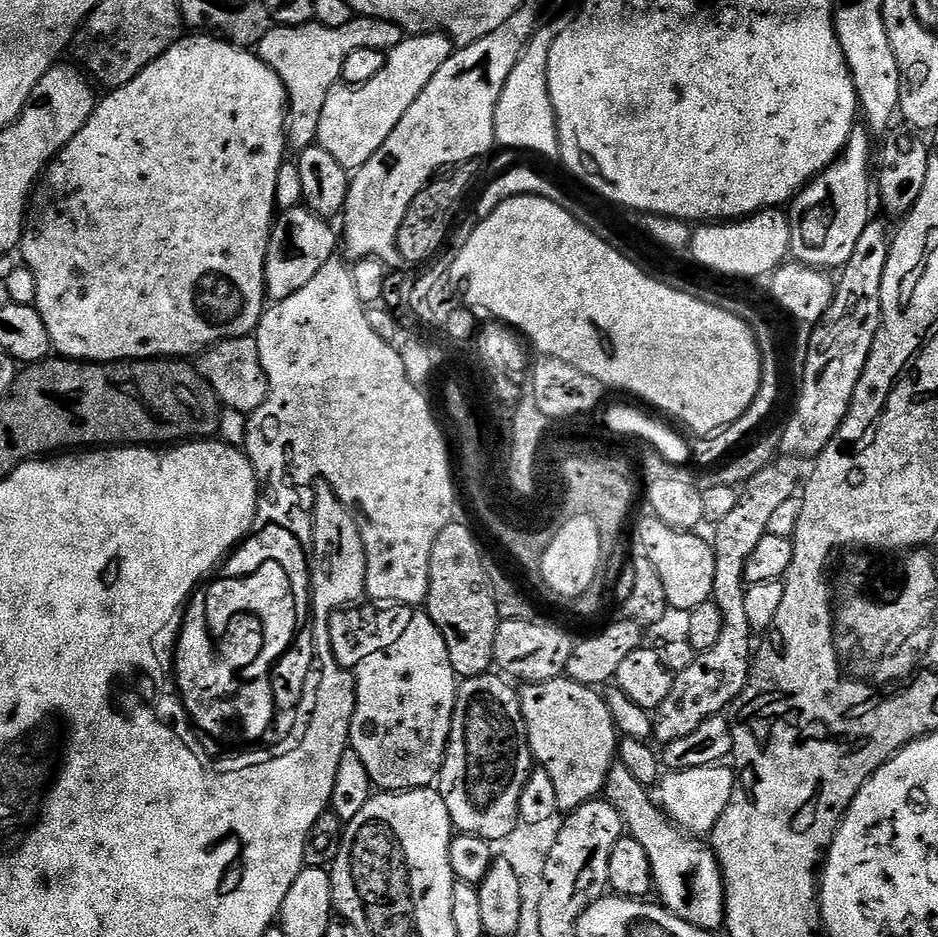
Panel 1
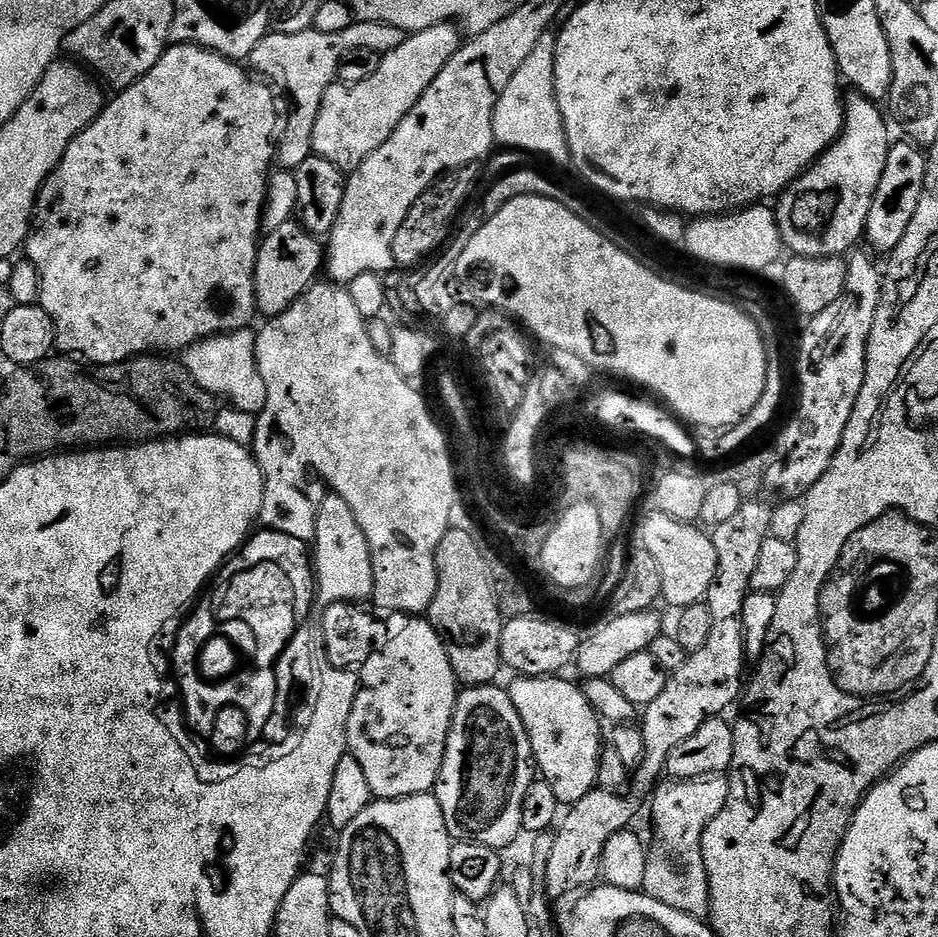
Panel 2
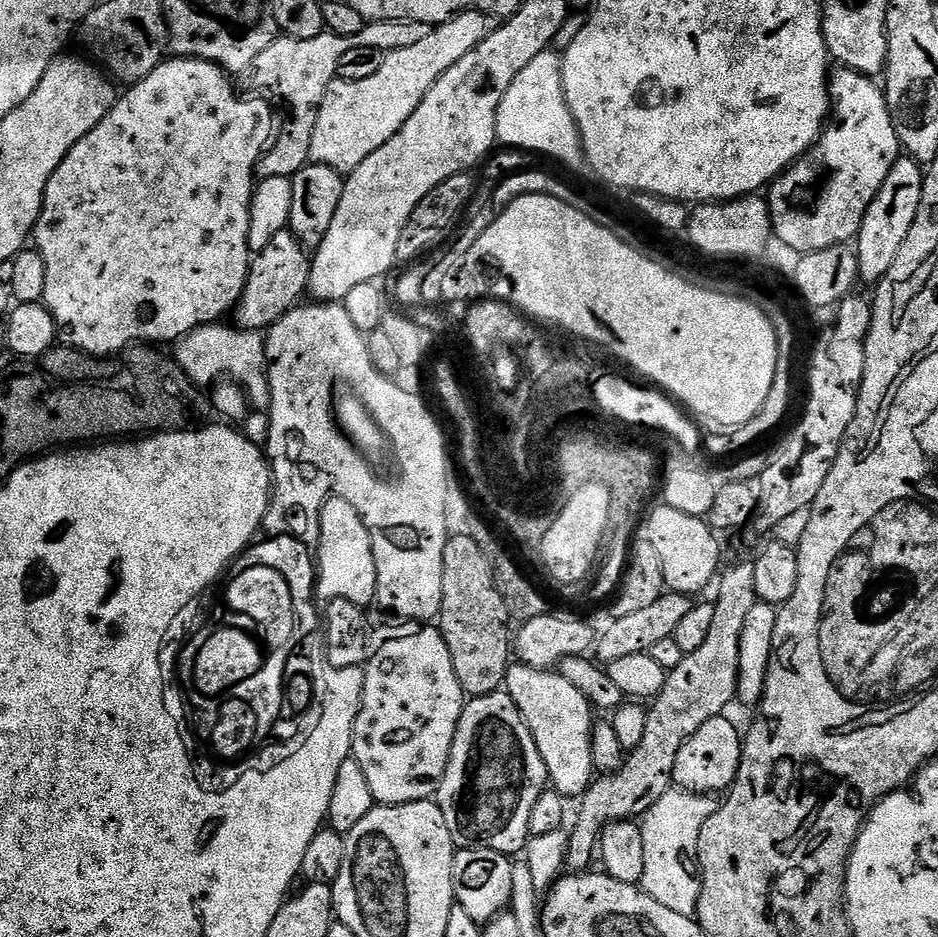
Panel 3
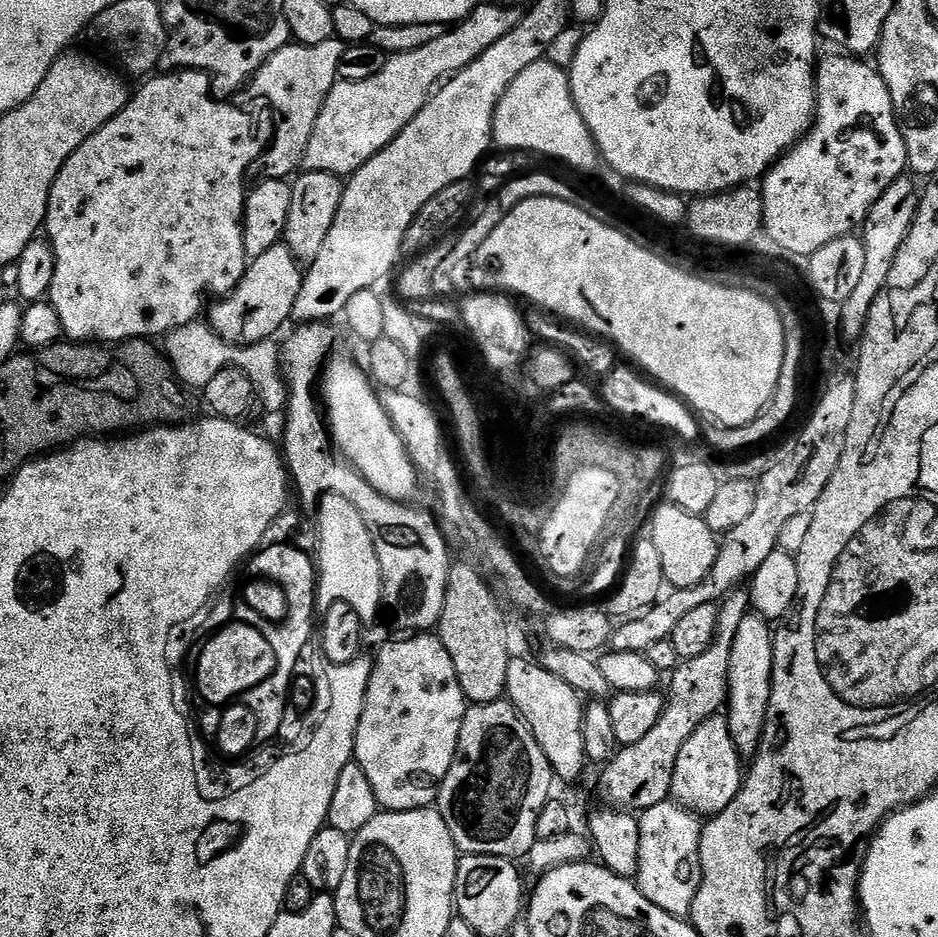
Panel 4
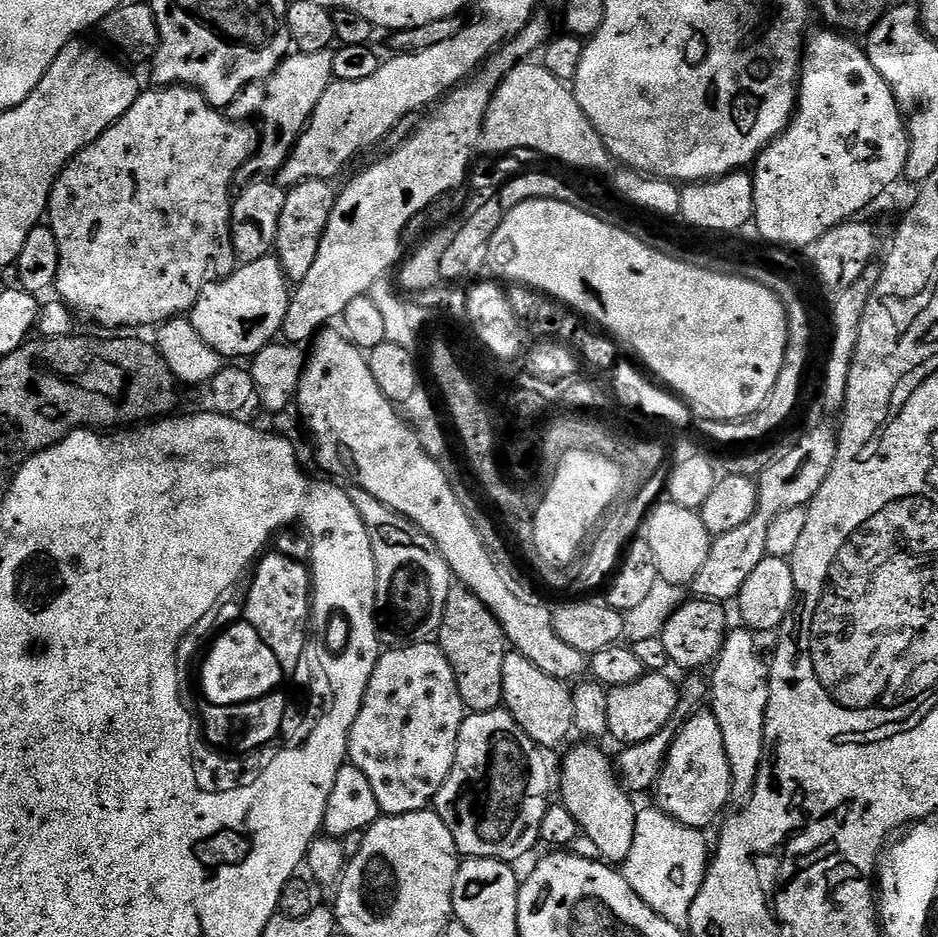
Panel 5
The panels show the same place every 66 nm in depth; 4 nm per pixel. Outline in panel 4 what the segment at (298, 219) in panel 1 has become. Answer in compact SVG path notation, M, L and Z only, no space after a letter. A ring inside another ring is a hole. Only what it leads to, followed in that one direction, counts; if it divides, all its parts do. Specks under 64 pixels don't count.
M275 244L266 254L255 257L244 271L244 276L230 295L217 299L207 309L206 320L212 329L228 344L245 348L263 340L271 340L276 331L292 320L294 302L304 281L300 261L295 260L292 251L285 244Z

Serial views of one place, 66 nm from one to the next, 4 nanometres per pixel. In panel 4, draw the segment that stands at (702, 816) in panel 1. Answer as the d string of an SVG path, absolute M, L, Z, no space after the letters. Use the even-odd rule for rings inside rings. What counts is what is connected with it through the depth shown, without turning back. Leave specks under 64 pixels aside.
M671 799L639 813L640 845L638 866L634 883L654 906L666 910L666 914L687 917L700 885L700 833L702 820Z

